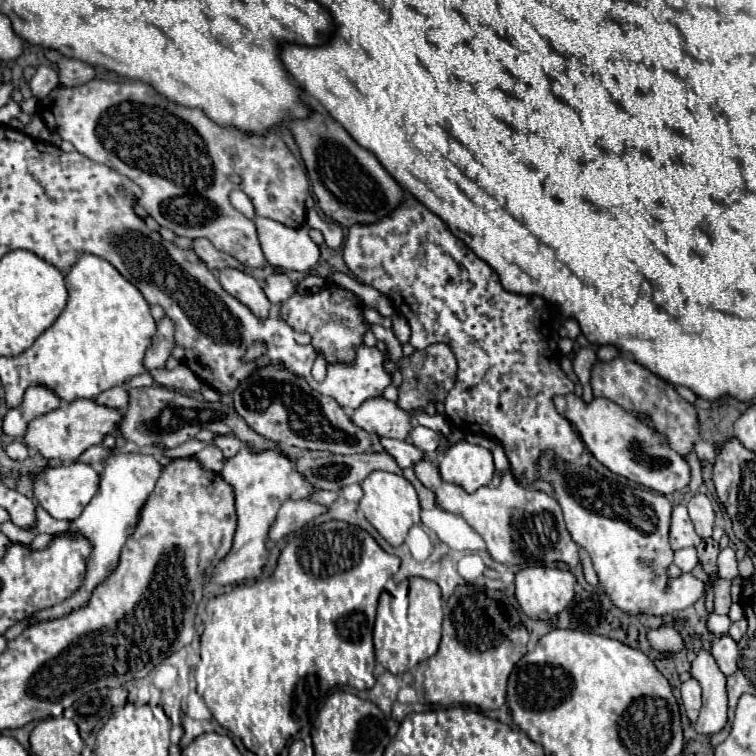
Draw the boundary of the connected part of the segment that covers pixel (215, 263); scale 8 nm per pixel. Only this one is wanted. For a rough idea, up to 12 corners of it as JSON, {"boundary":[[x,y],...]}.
{"boundary":[[206,238],[194,240],[194,252],[210,270],[244,266],[214,248]]}

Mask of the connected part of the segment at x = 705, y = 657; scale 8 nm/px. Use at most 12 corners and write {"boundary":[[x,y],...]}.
{"boundary":[[706,648],[690,672],[702,686],[698,734],[720,732],[728,708],[726,676]]}

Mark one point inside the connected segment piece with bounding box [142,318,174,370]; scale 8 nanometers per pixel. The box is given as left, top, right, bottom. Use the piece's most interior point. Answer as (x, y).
(157, 354)

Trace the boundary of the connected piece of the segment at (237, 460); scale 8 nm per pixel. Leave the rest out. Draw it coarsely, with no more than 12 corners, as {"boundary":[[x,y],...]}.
{"boundary":[[242,446],[220,476],[234,488],[238,528],[210,582],[252,580],[284,500],[312,486],[278,450]]}

